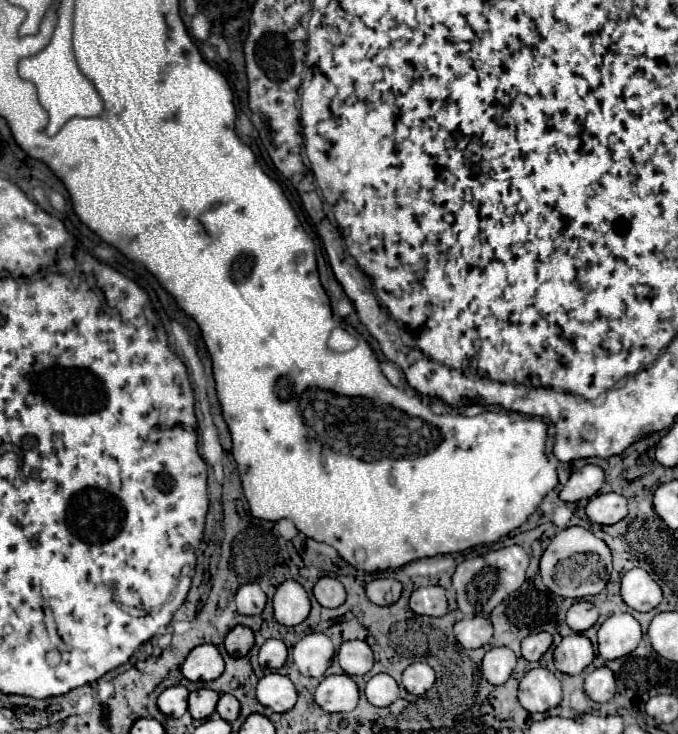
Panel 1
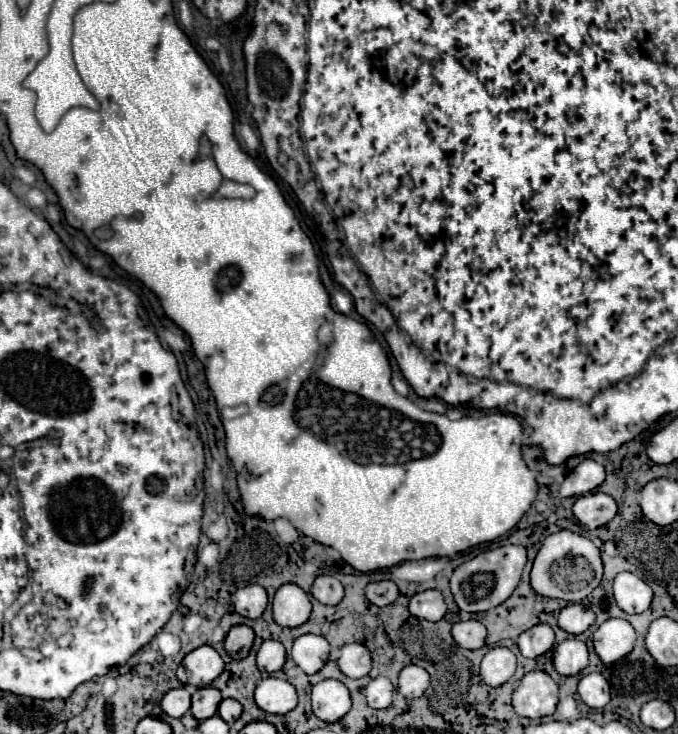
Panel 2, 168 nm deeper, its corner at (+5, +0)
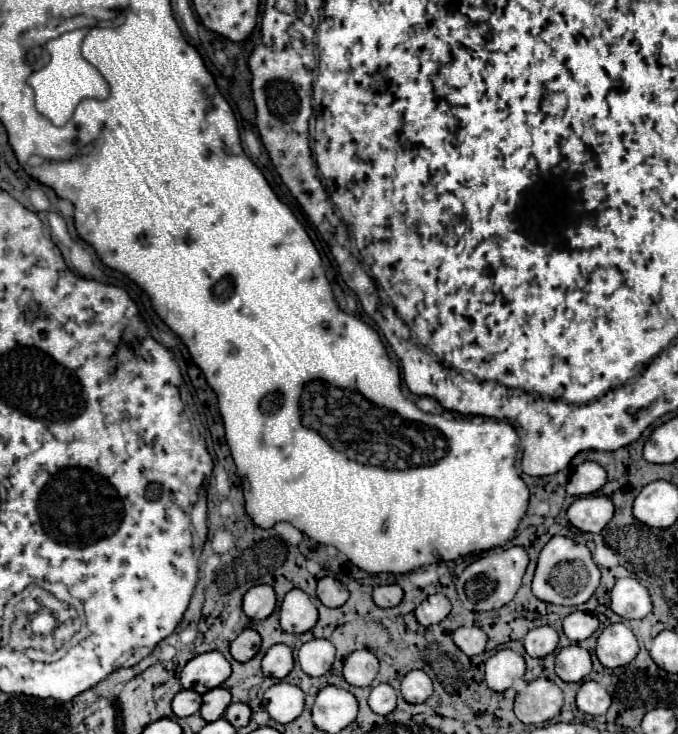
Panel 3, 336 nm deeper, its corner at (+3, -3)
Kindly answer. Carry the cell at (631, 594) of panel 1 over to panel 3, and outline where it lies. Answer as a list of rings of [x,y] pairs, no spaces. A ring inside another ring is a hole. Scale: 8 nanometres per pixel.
[[[620,578],[610,590],[610,606],[618,616],[634,620],[644,618],[652,610],[652,600],[640,582],[632,578]]]

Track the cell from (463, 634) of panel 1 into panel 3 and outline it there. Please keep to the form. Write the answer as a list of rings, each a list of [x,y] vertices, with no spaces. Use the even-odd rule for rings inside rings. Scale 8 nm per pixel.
[[[458,628],[454,632],[454,644],[468,656],[476,656],[482,654],[486,648],[488,636],[484,634],[484,630],[480,628]]]

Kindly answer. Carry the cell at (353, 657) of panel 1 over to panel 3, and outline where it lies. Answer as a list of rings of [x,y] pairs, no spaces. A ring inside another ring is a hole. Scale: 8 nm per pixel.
[[[356,650],[344,662],[344,678],[352,686],[370,686],[378,674],[378,658],[370,650]]]

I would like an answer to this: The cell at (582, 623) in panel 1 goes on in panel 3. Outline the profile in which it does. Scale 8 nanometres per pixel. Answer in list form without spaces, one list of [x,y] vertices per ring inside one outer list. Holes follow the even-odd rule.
[[[572,612],[564,620],[564,634],[572,642],[582,642],[590,638],[598,628],[598,618],[588,612]]]

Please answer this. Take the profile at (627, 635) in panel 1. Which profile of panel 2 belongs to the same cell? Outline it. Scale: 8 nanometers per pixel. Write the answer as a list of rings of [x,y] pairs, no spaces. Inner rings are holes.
[[[608,619],[594,633],[594,649],[604,663],[614,663],[626,657],[632,651],[634,641],[634,627],[624,619]]]

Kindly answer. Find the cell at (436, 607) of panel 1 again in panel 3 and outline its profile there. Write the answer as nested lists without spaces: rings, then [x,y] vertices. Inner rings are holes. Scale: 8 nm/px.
[[[432,594],[414,610],[414,614],[422,626],[438,624],[450,614],[450,600],[444,594]]]

